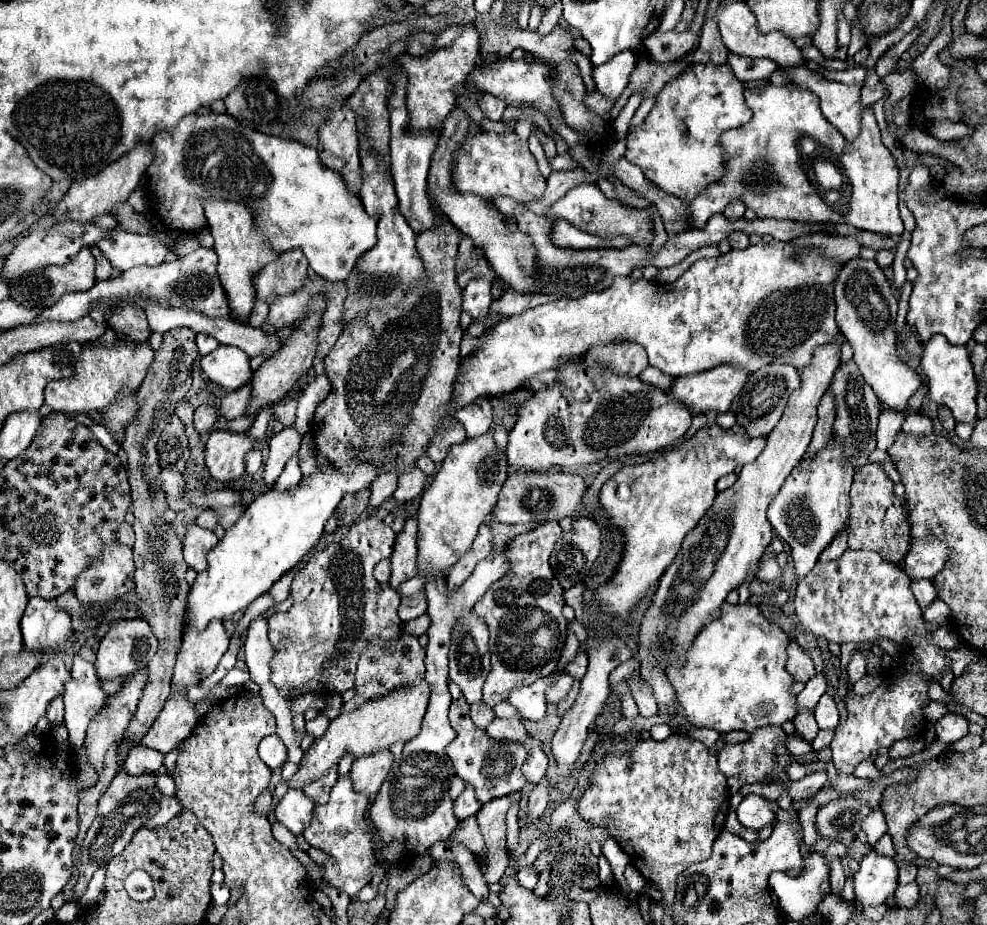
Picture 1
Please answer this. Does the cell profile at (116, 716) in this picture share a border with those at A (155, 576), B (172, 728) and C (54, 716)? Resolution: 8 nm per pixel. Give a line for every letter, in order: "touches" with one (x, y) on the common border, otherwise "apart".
A: touches (137, 703)
B: apart
C: apart

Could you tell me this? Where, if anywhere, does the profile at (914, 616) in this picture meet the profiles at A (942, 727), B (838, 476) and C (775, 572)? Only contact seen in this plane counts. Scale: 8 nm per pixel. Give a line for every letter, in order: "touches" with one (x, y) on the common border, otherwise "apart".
A: apart
B: touches (808, 572)
C: apart

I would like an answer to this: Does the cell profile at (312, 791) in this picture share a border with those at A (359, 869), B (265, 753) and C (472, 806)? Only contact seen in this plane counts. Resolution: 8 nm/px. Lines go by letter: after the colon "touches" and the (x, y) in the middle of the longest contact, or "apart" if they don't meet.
A: touches (329, 793)
B: apart
C: apart

